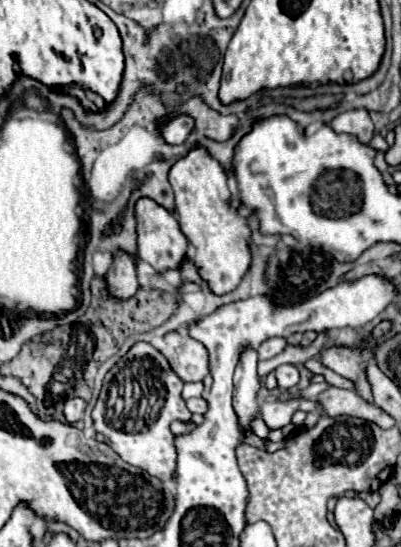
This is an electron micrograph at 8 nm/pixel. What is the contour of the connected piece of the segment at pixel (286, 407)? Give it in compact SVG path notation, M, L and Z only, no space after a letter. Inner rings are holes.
M269 399L261 407L261 417L265 419L269 429L281 429L287 423L291 423L291 415L297 409L307 409L307 407L309 407L309 411L317 411L319 403L313 399L289 399L289 401Z

